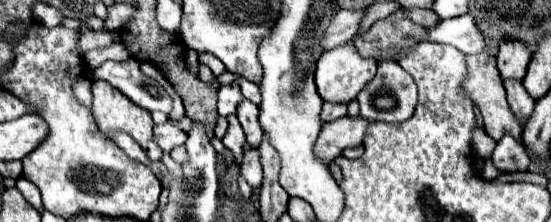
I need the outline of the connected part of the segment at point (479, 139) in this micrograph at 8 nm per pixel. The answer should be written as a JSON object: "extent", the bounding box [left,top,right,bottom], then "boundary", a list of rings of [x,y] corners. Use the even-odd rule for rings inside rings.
{"extent":[473,127,495,161],"boundary":[[[477,127],[477,131],[473,133],[473,149],[483,161],[487,161],[495,149],[495,141],[481,127]]]}

